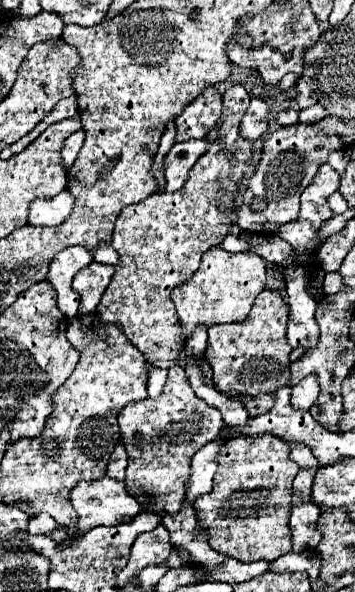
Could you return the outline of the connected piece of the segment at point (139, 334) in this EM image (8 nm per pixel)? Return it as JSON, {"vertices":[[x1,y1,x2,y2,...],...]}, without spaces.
{"vertices":[[233,83,223,95,221,119,207,135,207,151,191,167,185,185,175,193,153,193,147,201,129,205,115,221,111,245,119,253,119,263,97,315,101,321,117,323,153,367,185,367,191,357,205,359,205,355,181,355,187,337,183,337,171,291,185,283,199,269,201,255,219,245,229,233,241,179,253,161,251,141,241,137,239,131,247,105,249,93,241,83]]}

